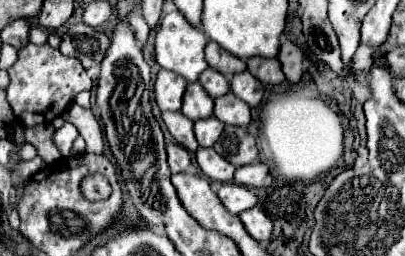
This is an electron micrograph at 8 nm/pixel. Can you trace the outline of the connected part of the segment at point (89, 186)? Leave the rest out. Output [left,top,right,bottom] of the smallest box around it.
[82,173,110,199]

